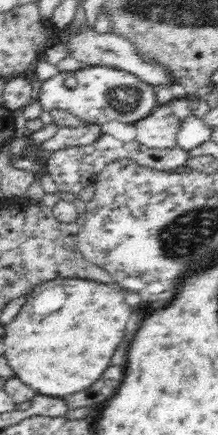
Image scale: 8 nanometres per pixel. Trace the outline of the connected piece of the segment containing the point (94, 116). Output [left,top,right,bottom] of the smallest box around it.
[38,66,163,126]

